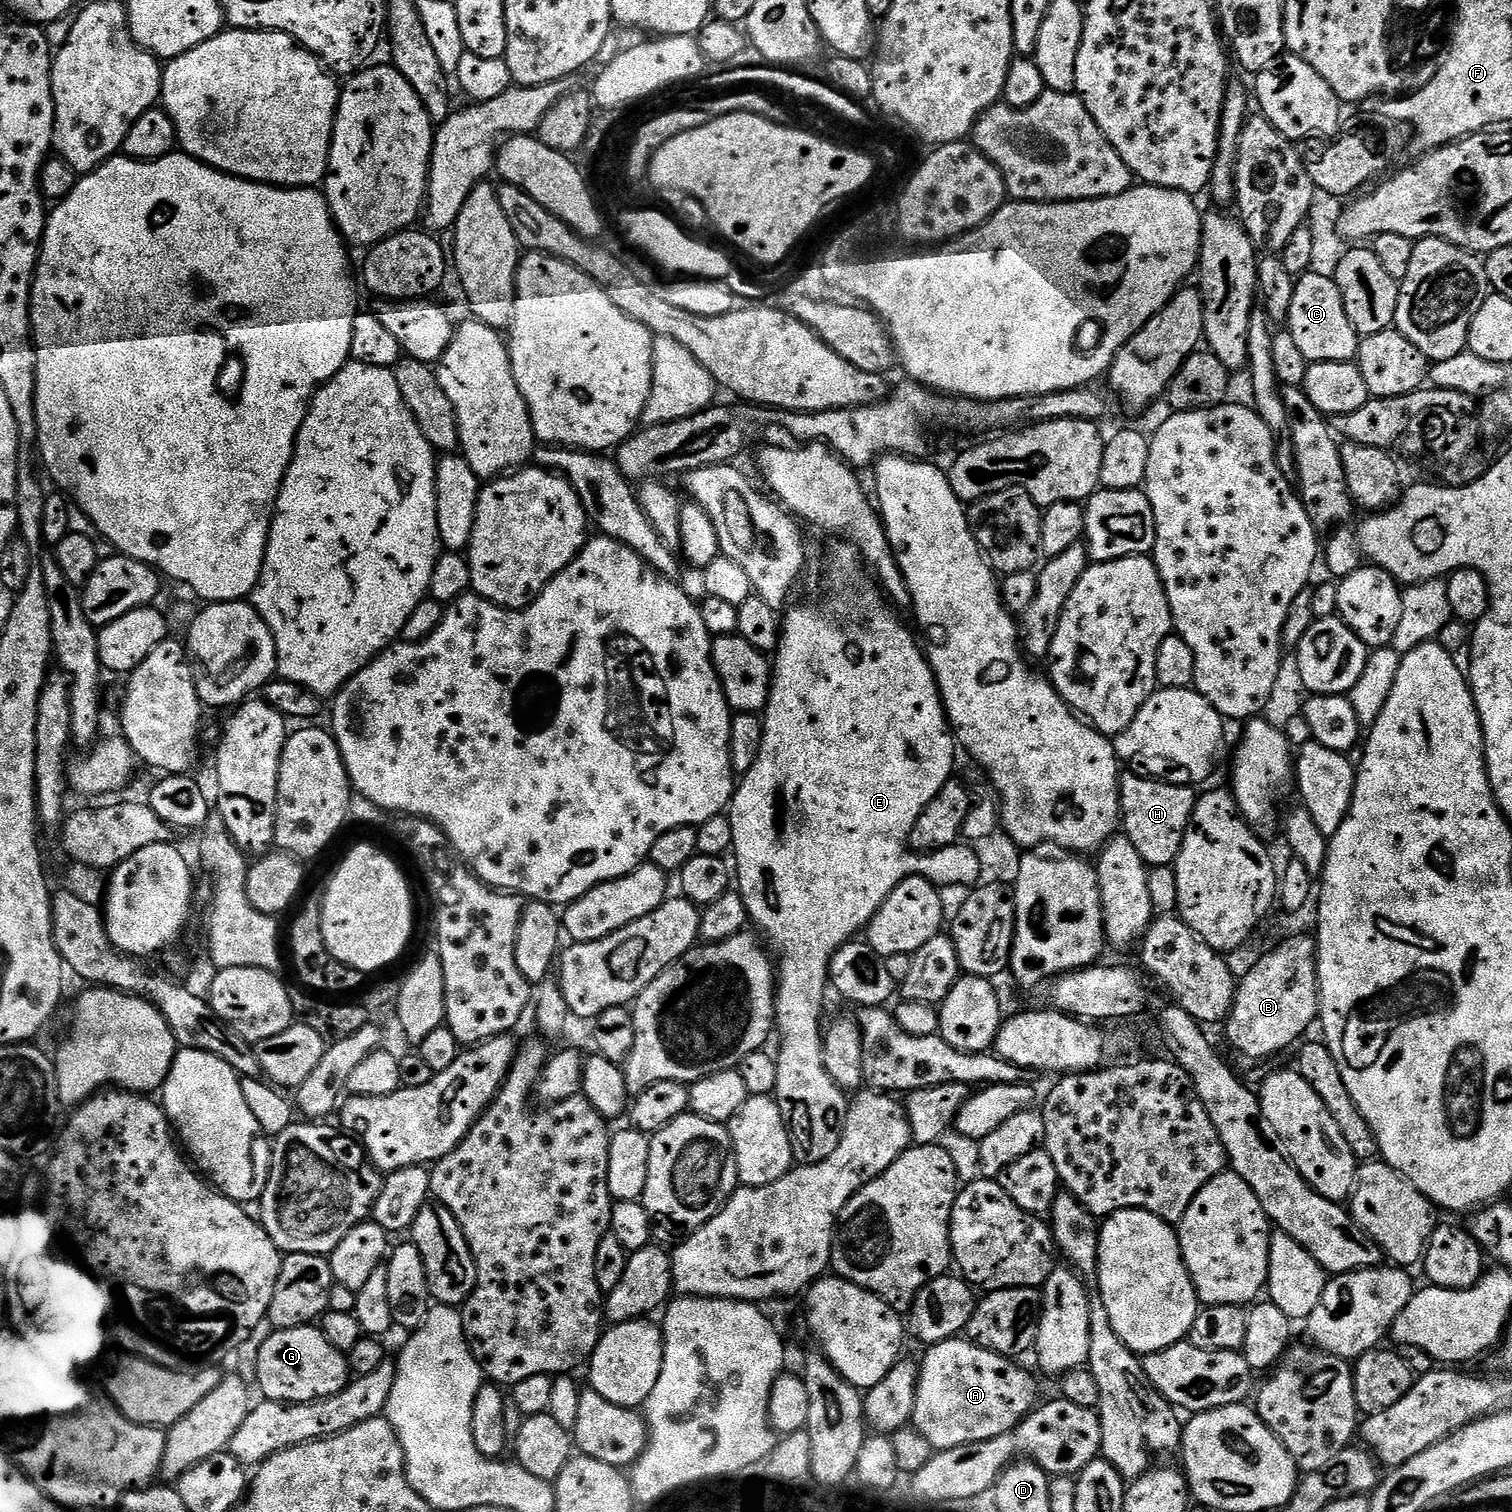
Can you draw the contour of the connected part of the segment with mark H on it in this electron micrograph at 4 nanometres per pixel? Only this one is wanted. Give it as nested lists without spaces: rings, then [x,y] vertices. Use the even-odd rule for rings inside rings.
[[[1124,774],[1120,778],[1120,814],[1122,832],[1134,842],[1134,850],[1142,854],[1144,863],[1158,866],[1175,865],[1182,850],[1184,835],[1192,817],[1198,796],[1191,787],[1164,783],[1160,779]]]

